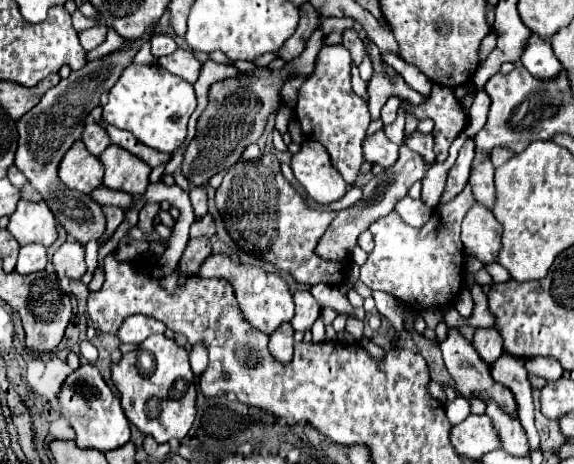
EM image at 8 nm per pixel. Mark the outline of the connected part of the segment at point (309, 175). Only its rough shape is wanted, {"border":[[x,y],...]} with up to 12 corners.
{"border":[[315,140],[301,144],[291,170],[319,204],[347,192],[327,150]]}

